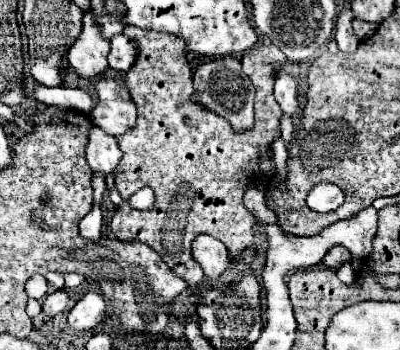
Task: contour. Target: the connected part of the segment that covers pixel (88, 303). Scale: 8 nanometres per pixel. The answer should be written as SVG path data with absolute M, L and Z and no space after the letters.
M90 291L86 293L68 313L68 325L78 331L88 331L94 329L104 321L106 304L102 295Z

